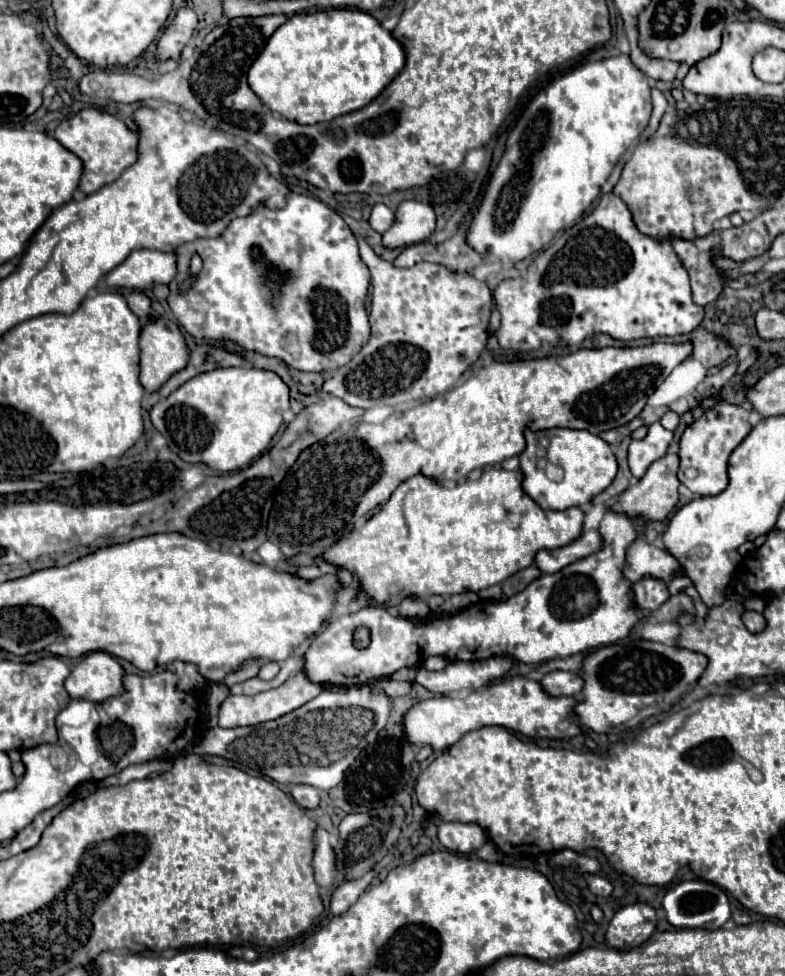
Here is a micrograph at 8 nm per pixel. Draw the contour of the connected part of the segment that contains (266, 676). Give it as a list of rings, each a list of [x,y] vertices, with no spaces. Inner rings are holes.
[[[263,662],[263,666],[261,666],[257,676],[261,680],[273,680],[277,674],[279,674],[279,664],[277,662]]]

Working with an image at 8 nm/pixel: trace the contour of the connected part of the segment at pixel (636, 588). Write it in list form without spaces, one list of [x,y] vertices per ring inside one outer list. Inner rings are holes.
[[[645,578],[645,580],[639,580],[637,584],[633,584],[631,590],[633,590],[633,602],[635,602],[635,606],[639,610],[643,610],[643,612],[657,610],[669,598],[667,584],[663,580]]]

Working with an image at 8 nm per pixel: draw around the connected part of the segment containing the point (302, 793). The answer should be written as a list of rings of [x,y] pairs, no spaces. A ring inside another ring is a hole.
[[[305,784],[289,786],[289,792],[303,810],[315,810],[319,806],[319,790],[313,786],[305,786]]]

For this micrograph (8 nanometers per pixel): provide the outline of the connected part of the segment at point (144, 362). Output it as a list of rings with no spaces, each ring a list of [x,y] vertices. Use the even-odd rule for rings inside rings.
[[[157,316],[153,320],[149,320],[143,328],[141,328],[141,336],[139,336],[139,346],[141,346],[141,384],[147,392],[155,392],[161,388],[161,384],[175,372],[183,370],[189,354],[187,354],[187,346],[185,346],[185,338],[179,330],[177,324],[173,324],[169,318],[165,316]]]

